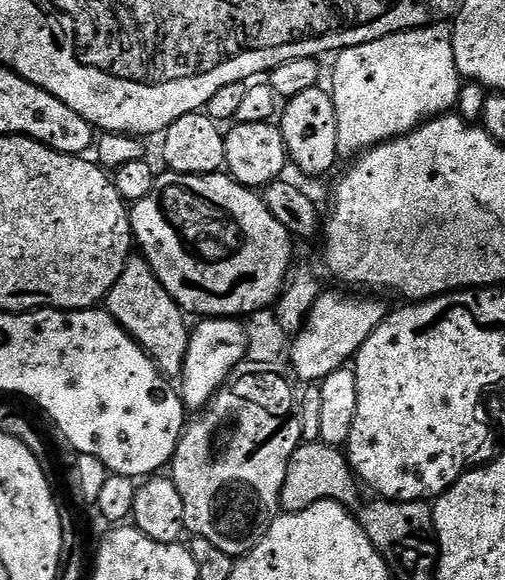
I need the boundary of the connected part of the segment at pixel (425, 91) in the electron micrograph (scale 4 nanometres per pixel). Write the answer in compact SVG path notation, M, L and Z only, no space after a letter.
M444 25L399 31L396 35L387 35L357 47L345 47L335 56L336 68L332 71L330 94L334 101L341 156L355 156L390 139L398 139L419 127L421 123L451 112L457 106L462 77L454 61L451 30L447 26L440 26Z

